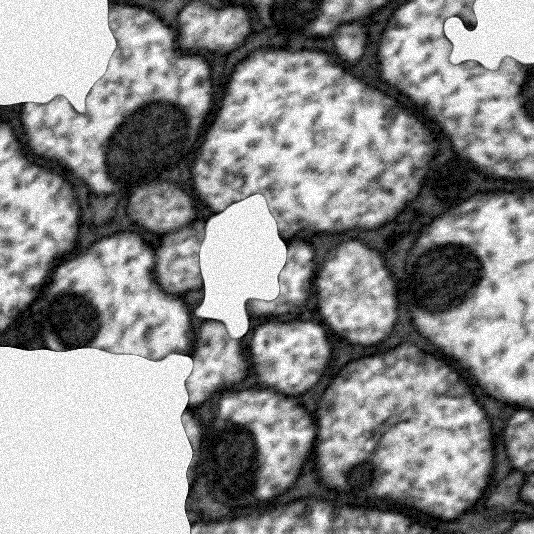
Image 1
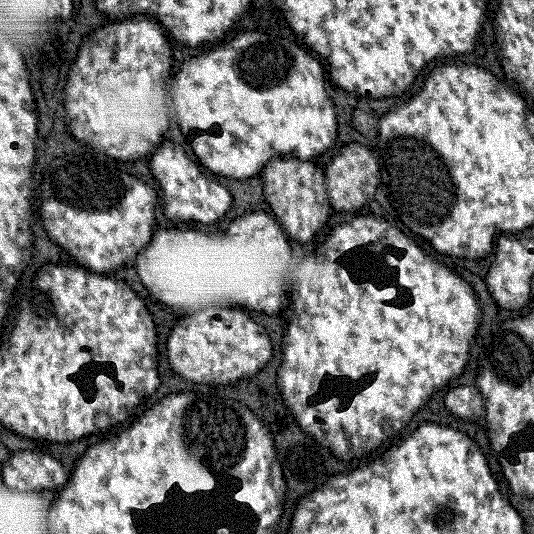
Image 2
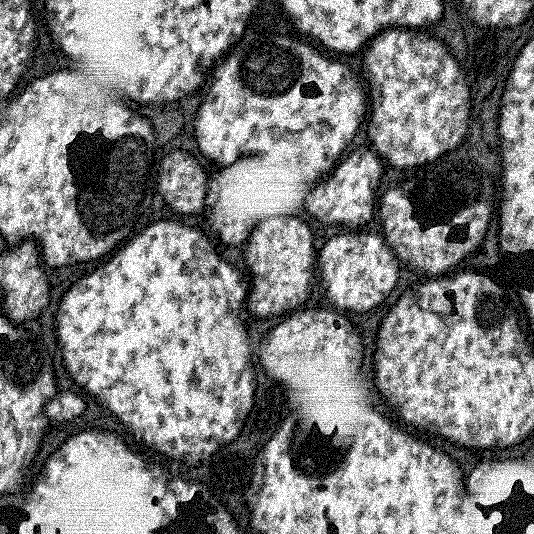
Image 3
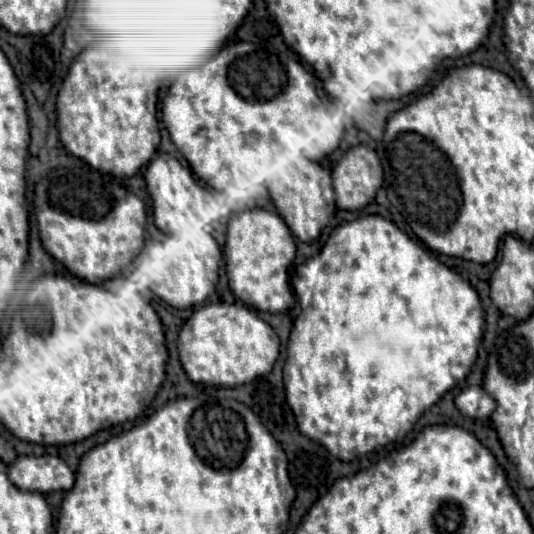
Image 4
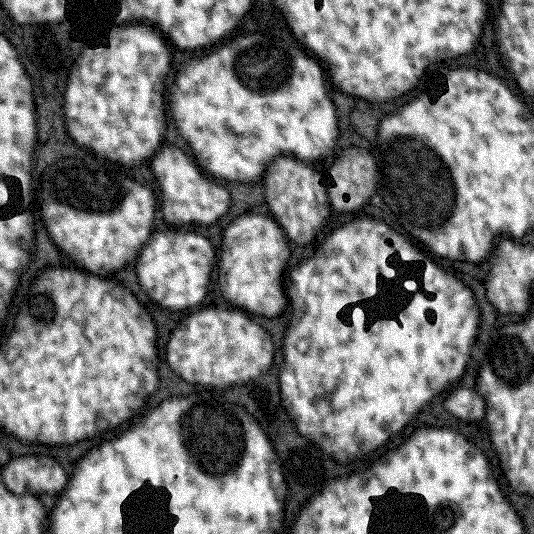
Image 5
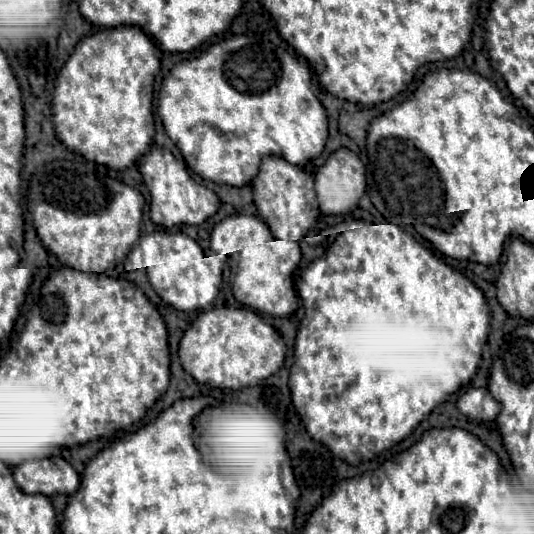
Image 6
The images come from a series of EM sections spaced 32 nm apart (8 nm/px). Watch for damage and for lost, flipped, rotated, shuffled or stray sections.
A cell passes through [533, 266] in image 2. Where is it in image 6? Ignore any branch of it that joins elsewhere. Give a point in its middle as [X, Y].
[520, 283]

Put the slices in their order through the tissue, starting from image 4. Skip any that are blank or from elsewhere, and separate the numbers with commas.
4, 3, 6, 5, 1, 2

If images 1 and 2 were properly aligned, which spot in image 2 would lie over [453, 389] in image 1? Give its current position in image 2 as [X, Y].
[103, 417]

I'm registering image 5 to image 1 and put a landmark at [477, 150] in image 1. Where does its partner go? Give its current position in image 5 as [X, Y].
[328, 499]

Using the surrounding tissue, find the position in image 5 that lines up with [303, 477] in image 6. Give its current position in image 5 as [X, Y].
[292, 478]

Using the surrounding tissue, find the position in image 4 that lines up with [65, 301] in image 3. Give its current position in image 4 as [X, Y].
[474, 295]

